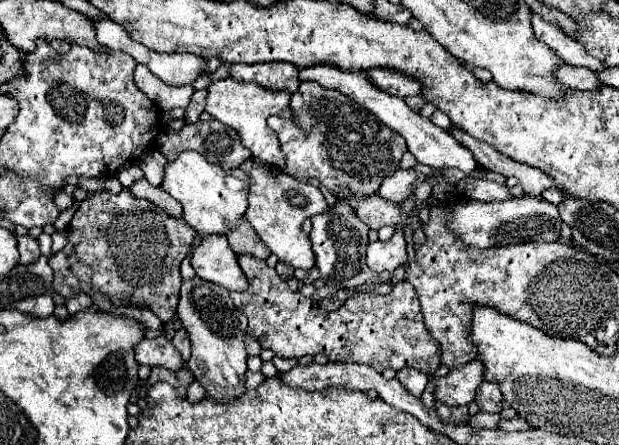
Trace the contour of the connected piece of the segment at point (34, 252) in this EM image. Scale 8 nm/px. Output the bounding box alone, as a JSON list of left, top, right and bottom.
[17,234,41,264]

